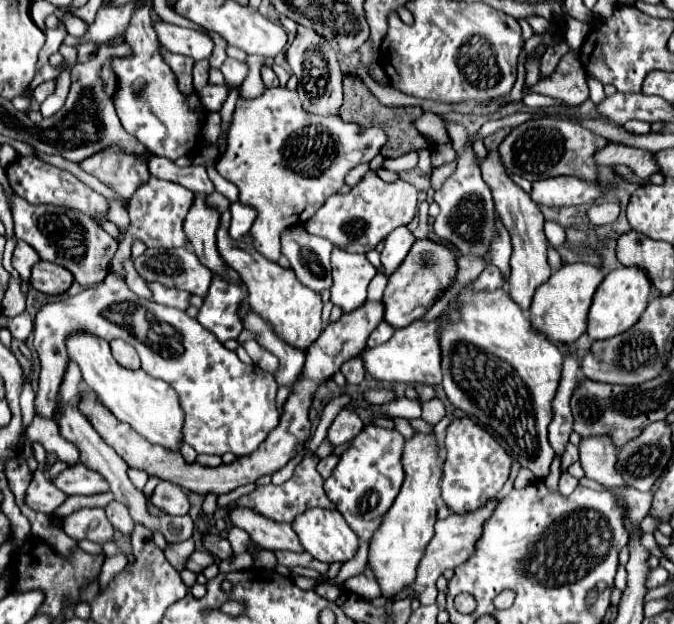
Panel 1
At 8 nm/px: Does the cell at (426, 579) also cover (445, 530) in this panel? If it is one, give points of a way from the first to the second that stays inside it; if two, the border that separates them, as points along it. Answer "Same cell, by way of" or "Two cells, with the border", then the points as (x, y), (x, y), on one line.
Same cell, by way of (438, 554)

